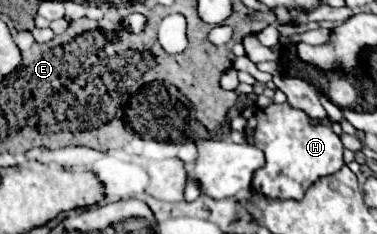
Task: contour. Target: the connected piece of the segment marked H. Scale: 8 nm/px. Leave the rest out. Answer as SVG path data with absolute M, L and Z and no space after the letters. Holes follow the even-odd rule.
M288 102L272 104L254 114L256 126L246 126L248 142L266 154L266 166L256 170L252 186L268 198L290 198L300 200L310 184L320 176L338 172L342 162L342 142L330 126L312 124L306 112L292 108ZM300 120L300 122L298 122Z

